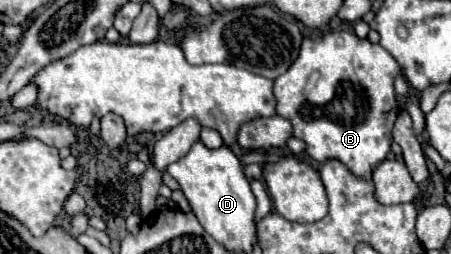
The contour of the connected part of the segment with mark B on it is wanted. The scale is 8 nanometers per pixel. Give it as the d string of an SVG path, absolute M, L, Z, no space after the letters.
M326 32L320 38L304 38L296 62L274 80L276 112L290 120L294 136L306 142L306 154L318 162L340 160L354 176L368 180L372 170L386 158L392 144L392 128L398 116L394 78L400 74L398 62L380 44L370 44L354 32Z

